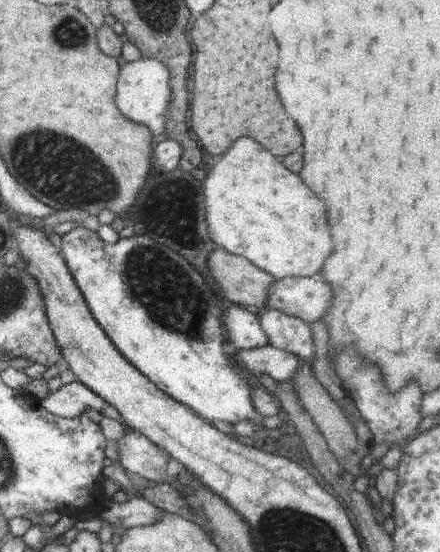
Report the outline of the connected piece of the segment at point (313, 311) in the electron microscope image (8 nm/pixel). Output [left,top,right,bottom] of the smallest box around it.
[264,277,333,323]

